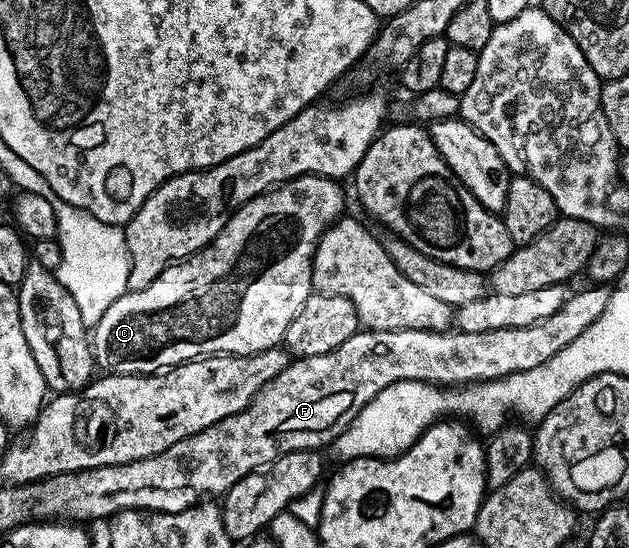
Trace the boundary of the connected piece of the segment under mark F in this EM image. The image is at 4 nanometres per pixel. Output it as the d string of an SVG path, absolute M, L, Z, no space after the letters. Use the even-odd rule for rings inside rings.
M588 288L592 290L584 290L581 294L573 293L558 312L554 312L554 316L546 316L546 320L538 320L538 324L530 324L526 328L498 328L490 332L466 332L460 330L453 332L435 332L433 330L365 330L361 329L354 336L350 336L350 340L346 340L346 344L342 344L334 352L326 352L322 356L310 356L309 358L297 358L289 361L288 367L282 372L278 372L278 376L274 376L272 380L266 383L260 391L252 397L244 410L237 411L223 418L218 424L214 424L210 428L206 428L202 432L198 432L193 438L182 440L178 444L174 444L170 448L166 448L166 452L155 454L149 458L143 458L141 462L129 462L127 466L99 466L97 470L90 470L79 475L80 490L84 495L75 494L72 490L64 490L52 502L52 510L56 514L81 514L84 518L100 518L104 514L104 498L116 498L121 494L124 498L129 498L131 505L136 508L145 508L150 512L161 512L163 514L177 514L193 505L201 496L223 496L228 493L228 489L238 480L242 480L247 476L261 468L267 467L269 464L281 458L284 454L290 454L293 450L311 450L319 451L319 446L335 443L336 437L340 435L347 426L354 420L354 416L358 416L358 412L362 412L362 408L370 401L374 400L374 396L378 396L378 392L382 392L382 388L386 388L395 382L431 382L433 384L471 384L473 382L481 382L490 378L501 378L506 374L514 372L524 372L526 368L538 368L538 364L542 364L542 360L550 360L550 356L562 352L562 348L566 348L566 344L570 344L570 340L578 340L578 336L582 336L582 332L586 332L586 328L590 328L592 324L600 316L608 304L609 291L604 288Z

